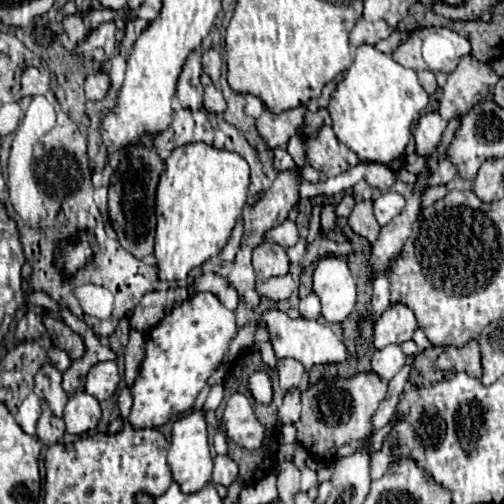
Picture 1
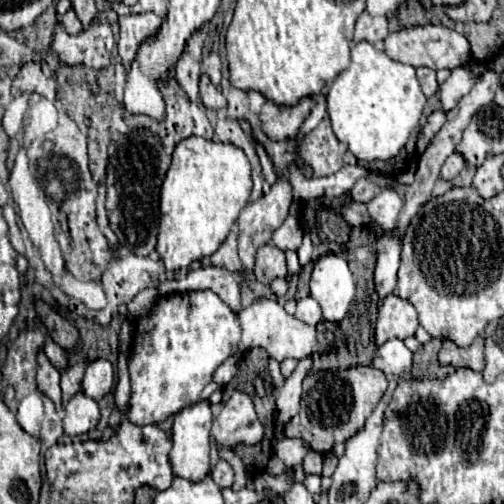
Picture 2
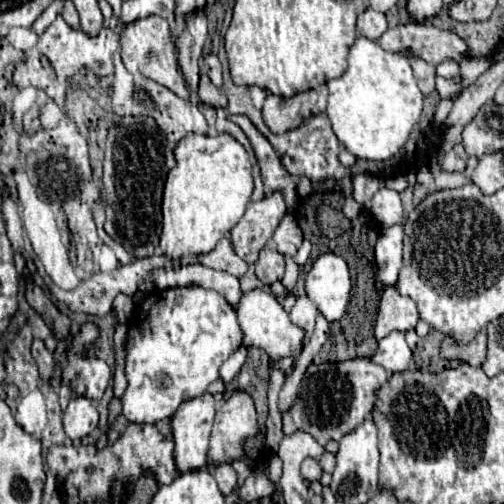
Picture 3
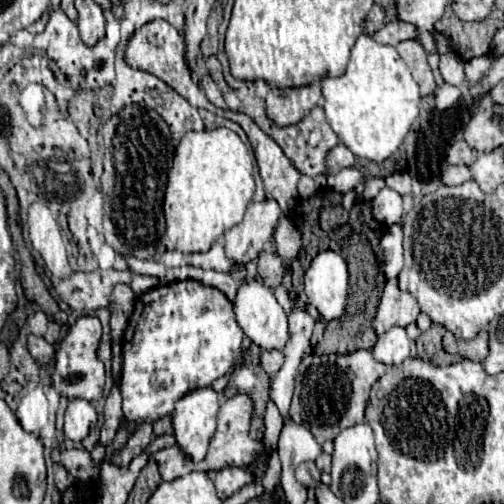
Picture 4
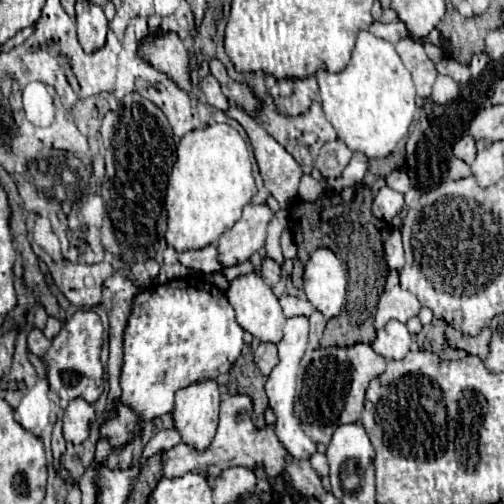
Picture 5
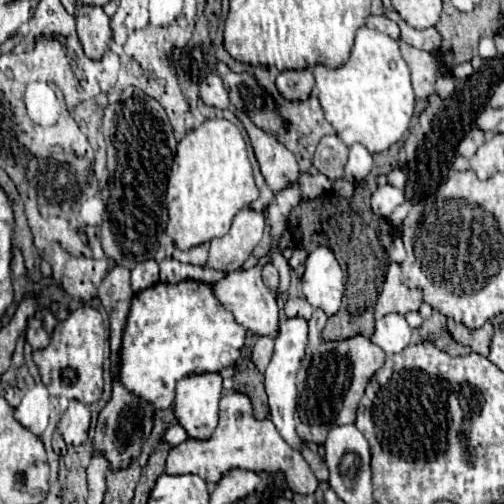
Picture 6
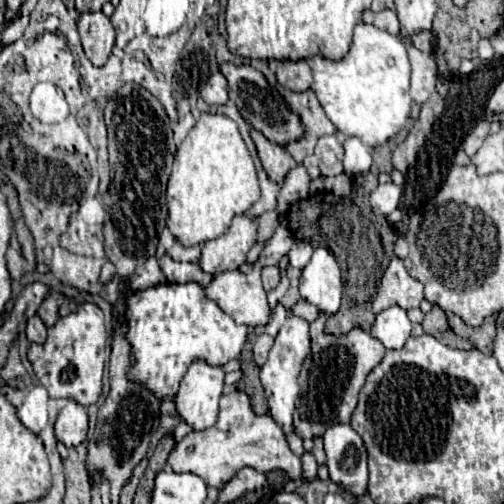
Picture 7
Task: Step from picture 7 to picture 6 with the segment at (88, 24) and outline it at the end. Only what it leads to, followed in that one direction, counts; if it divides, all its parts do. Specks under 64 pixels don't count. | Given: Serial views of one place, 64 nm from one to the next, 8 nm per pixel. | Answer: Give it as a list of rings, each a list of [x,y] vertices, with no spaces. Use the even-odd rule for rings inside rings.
[[[78,4],[76,6],[76,24],[78,24],[78,38],[88,58],[100,58],[110,44],[112,30],[108,16],[100,6]]]

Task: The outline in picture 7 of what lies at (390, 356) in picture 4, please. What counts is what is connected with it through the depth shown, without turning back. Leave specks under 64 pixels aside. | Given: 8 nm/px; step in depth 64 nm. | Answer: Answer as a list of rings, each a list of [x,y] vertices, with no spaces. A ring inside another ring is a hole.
[[[392,306],[376,316],[376,322],[372,326],[372,336],[384,344],[386,350],[402,348],[410,336],[412,324],[406,316],[406,312],[398,306]]]

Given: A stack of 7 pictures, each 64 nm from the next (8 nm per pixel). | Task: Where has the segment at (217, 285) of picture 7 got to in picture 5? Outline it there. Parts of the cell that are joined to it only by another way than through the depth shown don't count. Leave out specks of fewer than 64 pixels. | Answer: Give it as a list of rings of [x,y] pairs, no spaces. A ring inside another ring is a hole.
[[[246,274],[246,276],[240,276],[236,280],[230,282],[230,288],[226,290],[226,298],[228,302],[232,304],[232,308],[236,310],[236,320],[238,324],[250,332],[258,342],[272,342],[272,344],[278,344],[284,336],[282,328],[284,328],[284,314],[282,314],[282,308],[278,304],[278,298],[274,296],[272,288],[264,284],[264,280],[260,278],[260,274]]]

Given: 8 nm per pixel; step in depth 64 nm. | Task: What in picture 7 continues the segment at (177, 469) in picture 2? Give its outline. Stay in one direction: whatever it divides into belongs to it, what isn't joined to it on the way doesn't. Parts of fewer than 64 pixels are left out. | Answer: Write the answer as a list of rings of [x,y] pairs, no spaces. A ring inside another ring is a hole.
[[[194,362],[184,374],[178,394],[174,398],[176,412],[182,422],[192,430],[208,430],[218,418],[218,400],[222,396],[224,370],[220,366],[208,366],[206,362]]]

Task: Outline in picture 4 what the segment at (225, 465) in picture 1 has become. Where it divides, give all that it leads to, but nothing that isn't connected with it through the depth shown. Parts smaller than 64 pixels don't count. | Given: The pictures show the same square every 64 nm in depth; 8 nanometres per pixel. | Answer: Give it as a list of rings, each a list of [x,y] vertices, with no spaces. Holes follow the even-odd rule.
[[[234,466],[222,468],[214,474],[214,484],[216,484],[220,498],[230,498],[236,490],[240,490],[244,484],[248,484],[252,480],[254,480],[254,476],[250,472],[244,472],[242,468],[234,468]]]

